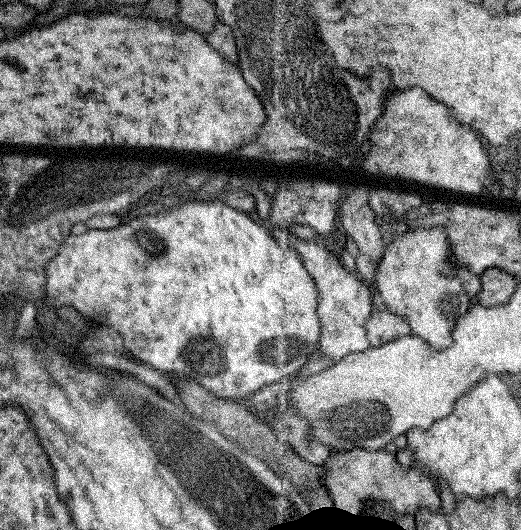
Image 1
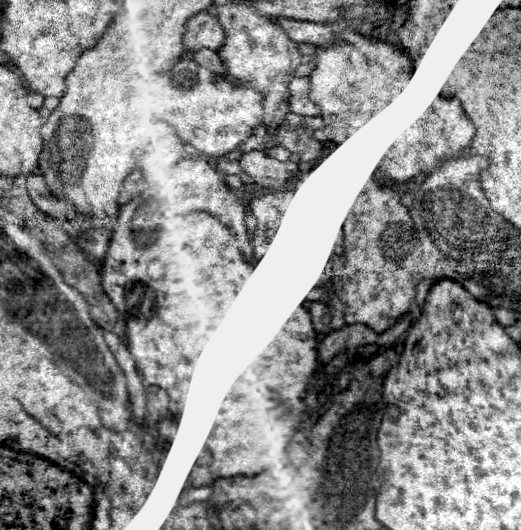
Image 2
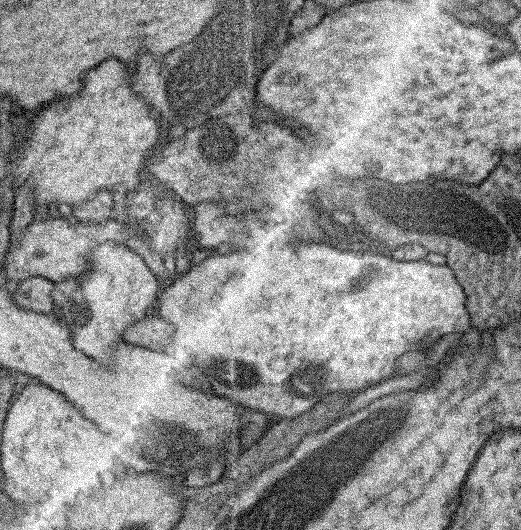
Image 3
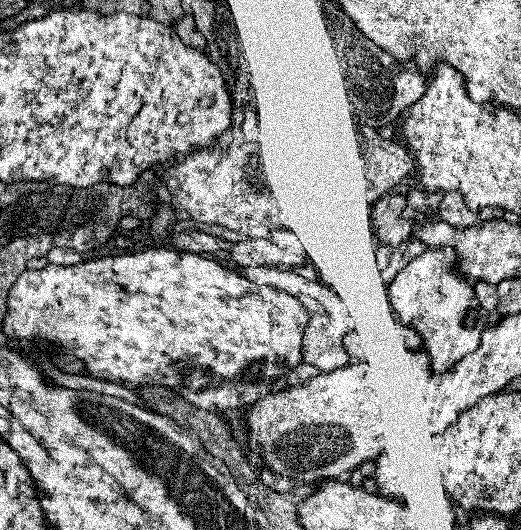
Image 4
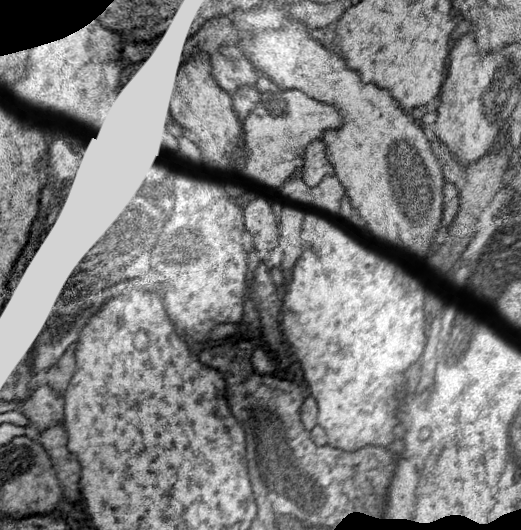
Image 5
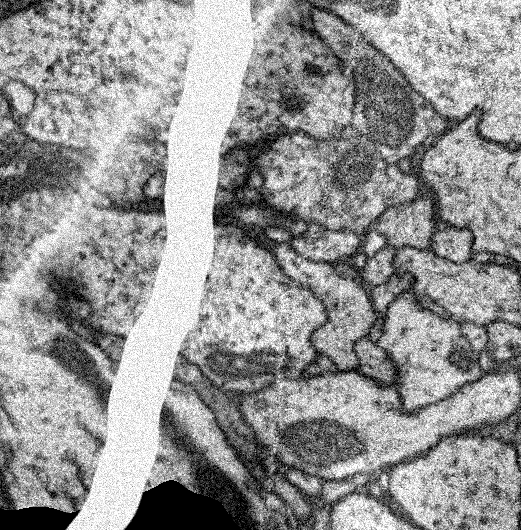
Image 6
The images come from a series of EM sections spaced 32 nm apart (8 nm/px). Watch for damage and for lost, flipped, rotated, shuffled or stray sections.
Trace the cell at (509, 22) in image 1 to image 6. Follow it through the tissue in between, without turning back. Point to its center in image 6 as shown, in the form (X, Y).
(466, 39)

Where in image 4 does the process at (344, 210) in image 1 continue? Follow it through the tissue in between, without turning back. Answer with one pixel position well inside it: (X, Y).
(388, 219)

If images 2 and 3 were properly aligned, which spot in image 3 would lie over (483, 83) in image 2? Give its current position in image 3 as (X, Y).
(63, 49)

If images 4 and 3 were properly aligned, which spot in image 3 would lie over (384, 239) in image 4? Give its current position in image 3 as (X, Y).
(170, 239)

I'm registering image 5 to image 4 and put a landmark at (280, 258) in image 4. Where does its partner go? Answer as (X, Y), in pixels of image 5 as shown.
(269, 223)

